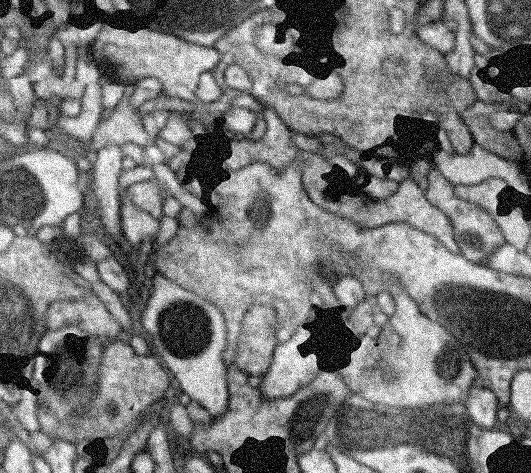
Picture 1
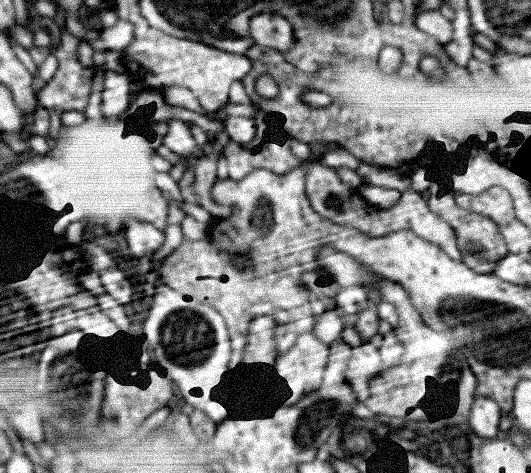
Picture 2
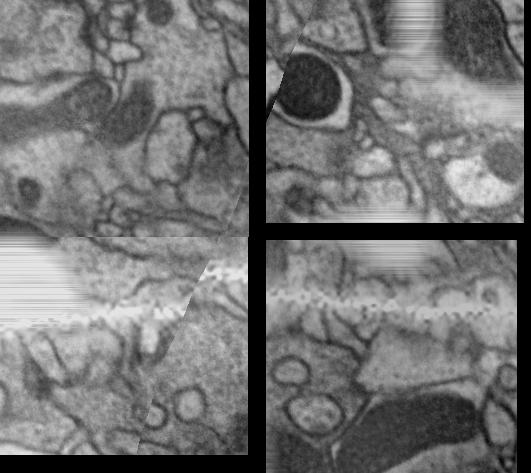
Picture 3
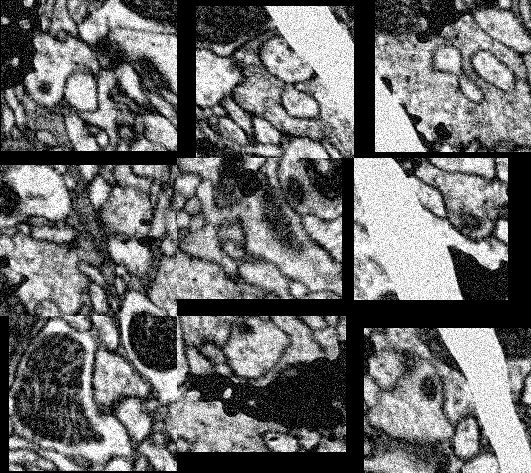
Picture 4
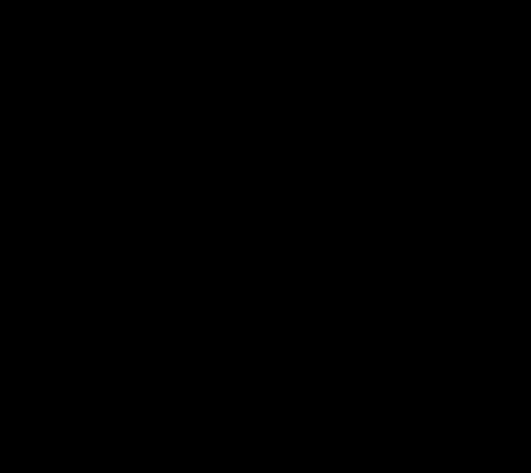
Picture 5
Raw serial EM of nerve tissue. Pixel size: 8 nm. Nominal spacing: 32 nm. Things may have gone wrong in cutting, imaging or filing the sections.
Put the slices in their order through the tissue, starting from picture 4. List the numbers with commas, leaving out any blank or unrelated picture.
4, 3, 2, 1

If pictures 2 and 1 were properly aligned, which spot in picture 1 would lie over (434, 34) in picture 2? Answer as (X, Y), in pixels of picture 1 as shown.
(437, 43)

